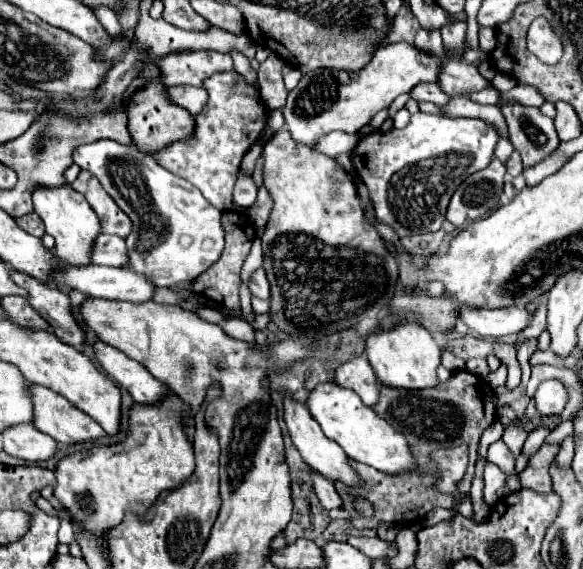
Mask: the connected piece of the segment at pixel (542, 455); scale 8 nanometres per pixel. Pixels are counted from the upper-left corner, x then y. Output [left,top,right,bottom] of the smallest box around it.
[520,444,558,494]

